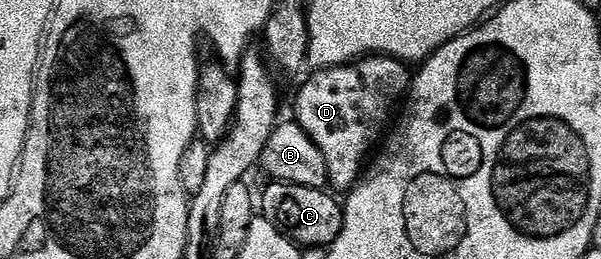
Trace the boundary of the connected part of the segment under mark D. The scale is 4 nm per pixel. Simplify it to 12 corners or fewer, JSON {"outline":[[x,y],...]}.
{"outline":[[371,55],[311,72],[292,117],[331,190],[358,184],[412,73]]}

